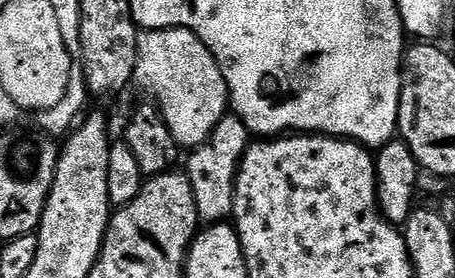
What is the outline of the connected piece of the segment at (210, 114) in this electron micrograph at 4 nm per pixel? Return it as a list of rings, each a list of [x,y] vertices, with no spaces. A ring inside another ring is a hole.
[[[141,30],[137,35],[135,86],[146,90],[177,141],[178,147],[196,148],[211,137],[230,109],[229,89],[215,64],[215,56],[189,30]]]

